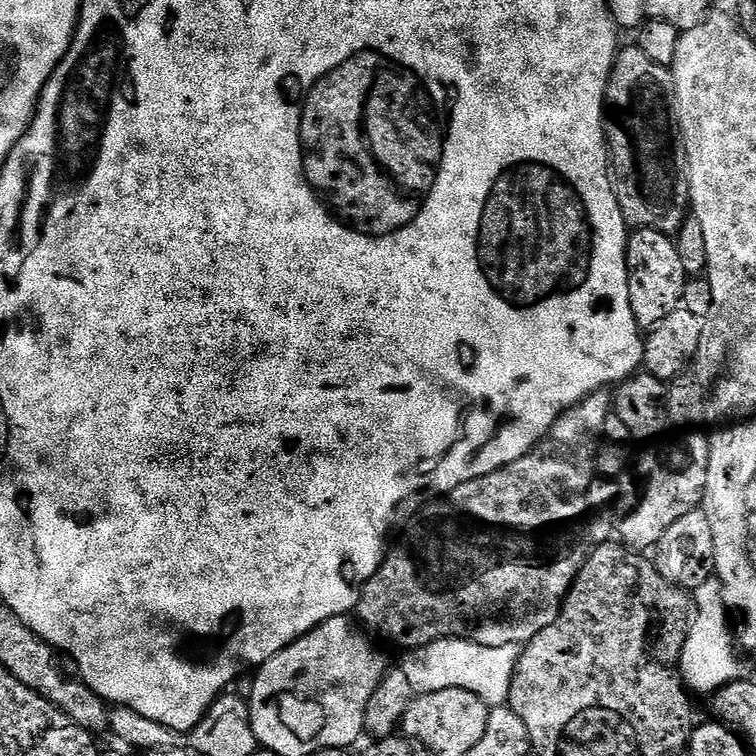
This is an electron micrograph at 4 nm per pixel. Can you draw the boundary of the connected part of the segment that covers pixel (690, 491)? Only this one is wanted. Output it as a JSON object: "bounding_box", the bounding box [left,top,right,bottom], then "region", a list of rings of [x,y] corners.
{"bounding_box":[614,430,711,550],"region":[[[684,430],[681,436],[676,436],[673,440],[668,440],[664,445],[660,445],[660,442],[653,443],[644,453],[641,454],[637,460],[631,465],[630,474],[632,477],[628,480],[628,485],[622,488],[622,503],[618,508],[618,523],[614,529],[615,535],[618,537],[619,543],[623,544],[625,548],[633,550],[648,550],[644,548],[655,549],[660,543],[660,539],[666,534],[666,530],[670,530],[670,526],[674,526],[674,522],[678,522],[678,518],[686,518],[686,514],[697,511],[703,505],[704,502],[704,491],[706,490],[706,472],[710,466],[710,448],[711,443],[707,435],[703,436],[702,433],[696,432],[700,430]]]}

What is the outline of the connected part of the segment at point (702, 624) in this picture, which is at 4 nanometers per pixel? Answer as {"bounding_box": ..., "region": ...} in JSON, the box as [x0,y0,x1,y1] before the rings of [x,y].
{"bounding_box":[680,578,742,694],"region":[[[713,578],[695,589],[694,612],[694,623],[689,627],[687,642],[680,655],[680,674],[693,693],[715,694],[742,676],[740,660],[736,657],[738,644],[734,639],[733,625],[728,625],[730,613],[720,593],[719,580]]]}

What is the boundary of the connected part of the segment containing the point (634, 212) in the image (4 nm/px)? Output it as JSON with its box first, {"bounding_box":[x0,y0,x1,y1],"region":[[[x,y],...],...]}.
{"bounding_box":[606,46,690,234],"region":[[[639,46],[619,49],[616,65],[612,67],[612,74],[608,77],[608,91],[606,93],[606,139],[608,142],[608,155],[610,157],[610,175],[616,189],[616,201],[624,215],[625,224],[633,229],[649,228],[675,234],[680,231],[685,220],[690,215],[690,201],[688,198],[688,160],[682,155],[681,145],[678,143],[678,121],[674,115],[674,97],[672,94],[672,73],[667,67],[654,58],[650,58]]]}

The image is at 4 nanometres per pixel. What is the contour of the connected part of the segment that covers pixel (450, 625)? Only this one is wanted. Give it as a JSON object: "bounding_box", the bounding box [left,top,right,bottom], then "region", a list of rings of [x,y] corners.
{"bounding_box":[355,391,614,650],"region":[[[611,391],[591,392],[582,402],[578,402],[572,408],[567,408],[556,419],[551,430],[527,454],[518,458],[518,462],[510,462],[510,466],[502,466],[482,478],[474,478],[449,492],[439,502],[433,503],[431,505],[432,513],[429,516],[421,515],[419,517],[420,524],[413,523],[403,529],[405,532],[404,537],[400,540],[400,545],[397,548],[395,545],[385,555],[380,569],[360,589],[360,600],[355,607],[355,611],[360,612],[359,623],[373,633],[381,632],[382,635],[389,636],[398,647],[404,648],[403,650],[426,647],[435,640],[449,638],[469,640],[478,646],[490,646],[491,648],[494,646],[523,646],[529,640],[534,639],[539,632],[546,630],[546,626],[550,626],[550,622],[554,622],[558,618],[560,605],[568,596],[568,591],[571,590],[572,583],[575,582],[576,575],[580,572],[580,567],[584,565],[586,559],[586,547],[584,548],[586,536],[582,531],[580,515],[583,512],[585,515],[589,511],[588,491],[598,472],[597,453],[602,447],[603,426],[606,424],[607,416],[613,412],[614,396]]]}

